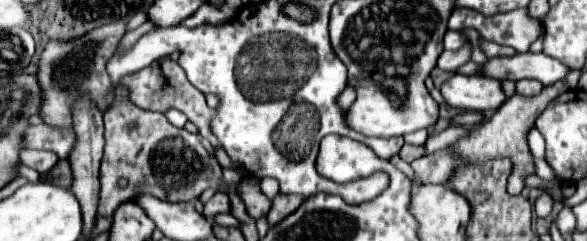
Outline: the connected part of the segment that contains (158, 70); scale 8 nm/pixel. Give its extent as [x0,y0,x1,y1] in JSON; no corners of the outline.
[121,58,221,148]

